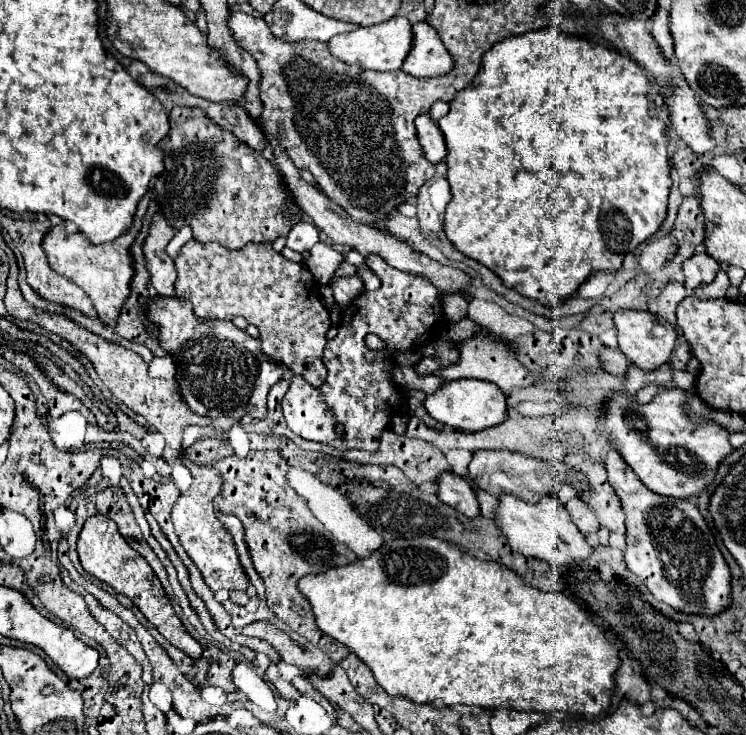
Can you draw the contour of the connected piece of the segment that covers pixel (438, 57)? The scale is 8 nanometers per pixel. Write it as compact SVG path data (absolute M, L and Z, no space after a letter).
M418 22L412 26L412 32L414 44L408 58L402 64L402 70L416 78L448 74L454 68L454 58L440 42L436 30L426 22Z

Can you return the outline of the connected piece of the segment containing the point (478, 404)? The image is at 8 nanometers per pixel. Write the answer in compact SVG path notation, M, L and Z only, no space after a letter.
M454 380L454 382L446 382L442 384L434 394L430 394L424 402L426 412L454 428L460 432L480 432L484 428L490 426L498 426L504 422L504 412L506 412L506 398L500 392L500 388L492 382L484 382L484 380Z

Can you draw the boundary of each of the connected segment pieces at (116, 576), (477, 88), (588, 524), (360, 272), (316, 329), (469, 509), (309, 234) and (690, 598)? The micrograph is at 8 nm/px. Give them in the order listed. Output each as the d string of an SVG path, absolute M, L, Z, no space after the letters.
M92 516L86 520L80 538L78 538L78 556L82 562L82 568L92 574L94 578L110 584L118 594L124 594L132 600L134 606L140 608L140 612L146 616L146 620L170 642L174 644L178 650L182 650L184 654L188 654L190 658L200 658L202 654L202 646L186 632L186 628L182 626L180 618L176 616L168 594L164 592L160 580L156 578L156 574L152 574L150 564L136 552L132 550L126 540L122 538L122 534L118 532L116 524L106 518L106 516Z
M542 28L494 44L484 54L482 70L476 76L476 80L472 80L470 86L466 86L462 92L456 94L456 98L450 102L450 112L438 122L448 146L446 164L452 192L452 200L444 216L446 236L460 252L496 272L502 278L502 282L508 284L508 288L514 288L522 296L540 300L542 304L554 308L560 306L570 294L578 290L578 286L592 272L610 272L620 268L624 254L642 244L664 222L672 178L670 178L668 136L666 136L668 124L664 122L662 108L664 108L662 96L658 94L658 90L652 88L648 76L644 74L644 68L638 62L628 58L624 52L604 48L600 44L590 42L588 38L562 34L556 28Z
M572 498L566 504L566 510L570 512L572 522L578 526L578 530L584 536L590 536L590 534L596 534L598 532L598 528L600 528L598 516L596 516L596 512L582 498Z
M358 266L356 276L364 282L364 288L366 288L366 290L376 290L376 288L380 286L380 278L378 278L372 270L368 270L368 268L364 268L364 266Z
M190 240L176 258L176 270L176 296L190 300L198 318L232 320L234 316L244 316L248 324L260 330L262 352L266 356L278 360L312 386L324 382L322 350L332 320L320 302L320 284L306 266L286 260L280 252L274 252L270 242L228 250L216 242L200 244Z
M444 472L444 476L440 476L438 498L442 504L456 508L464 516L480 516L478 500L472 486L466 478L456 476L454 472Z
M300 222L300 224L294 224L292 230L288 232L288 248L296 250L296 252L306 252L310 250L316 242L318 242L318 228L314 224L308 224L308 222Z
M616 450L606 454L608 482L622 502L626 514L626 550L624 560L652 596L670 604L676 610L692 614L718 614L730 604L730 570L714 544L714 536L704 518L690 500L672 500L670 496L656 496L648 492L636 478L632 468L624 464Z

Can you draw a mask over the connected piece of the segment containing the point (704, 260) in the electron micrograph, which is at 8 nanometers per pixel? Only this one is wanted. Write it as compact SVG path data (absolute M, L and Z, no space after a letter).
M696 254L684 262L684 276L686 288L694 290L698 284L708 284L714 280L718 272L718 262L708 254Z

